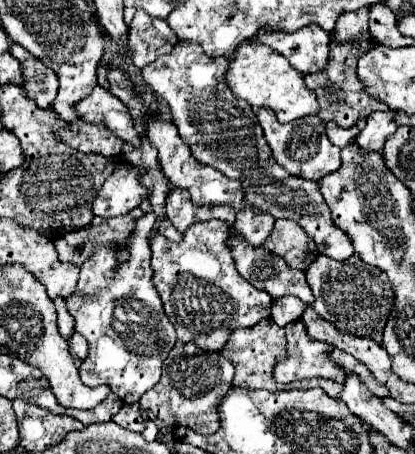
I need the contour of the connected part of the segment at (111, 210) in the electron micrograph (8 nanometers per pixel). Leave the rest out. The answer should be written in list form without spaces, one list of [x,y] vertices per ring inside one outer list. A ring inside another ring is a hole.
[[[121,164],[99,190],[93,212],[103,218],[127,214],[135,206],[141,204],[143,198],[149,196],[149,190],[137,180],[137,168],[129,164]]]

